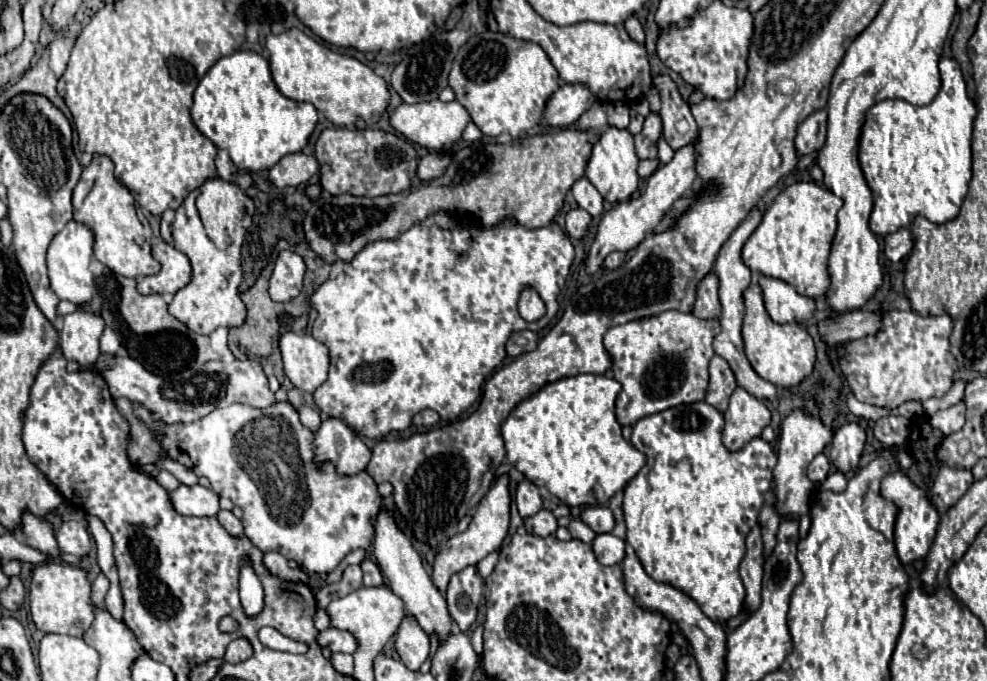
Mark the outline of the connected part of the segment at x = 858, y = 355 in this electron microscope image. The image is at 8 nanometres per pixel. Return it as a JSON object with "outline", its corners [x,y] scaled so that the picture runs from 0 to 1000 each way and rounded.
{"outline":[[[902,455],[894,464],[894,485],[890,490],[881,490],[871,499],[861,499],[849,508],[849,540],[857,561],[863,570],[863,579],[871,590],[908,599],[920,587],[936,590],[940,584],[954,584],[965,567],[965,549],[969,543],[969,529],[963,520],[963,496],[965,470],[960,461],[956,464],[932,464],[928,458],[912,458]]]}

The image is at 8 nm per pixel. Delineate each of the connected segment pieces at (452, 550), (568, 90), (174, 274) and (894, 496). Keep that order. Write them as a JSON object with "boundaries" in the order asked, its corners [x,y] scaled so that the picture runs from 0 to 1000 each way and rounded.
{"boundaries":[[[[515,696],[505,699],[501,705],[498,717],[494,720],[494,725],[486,734],[484,749],[478,758],[476,772],[468,784],[462,784],[460,790],[456,790],[452,799],[446,802],[446,808],[442,814],[442,822],[440,822],[440,840],[438,840],[438,855],[442,858],[442,863],[446,869],[452,869],[452,858],[454,858],[458,843],[470,837],[476,828],[480,831],[490,816],[505,808],[507,799],[511,796],[511,790],[515,784],[515,767],[517,767],[517,717],[515,717],[515,711],[517,711]]],[[[569,123],[553,153],[549,185],[582,182],[606,144],[594,123]]],[[[168,355],[156,358],[154,373],[162,385],[162,399],[140,411],[138,426],[142,432],[166,432],[166,429],[178,432],[182,423],[186,423],[193,414],[195,405],[193,382],[176,361]]],[[[906,690],[902,696],[898,696],[894,702],[894,714],[892,714],[892,725],[894,731],[902,734],[908,746],[908,767],[906,767],[906,799],[908,799],[908,811],[914,828],[924,828],[930,819],[936,819],[946,796],[946,784],[950,775],[950,752],[946,749],[946,743],[942,740],[938,722],[928,714],[918,693],[914,690]]]]}

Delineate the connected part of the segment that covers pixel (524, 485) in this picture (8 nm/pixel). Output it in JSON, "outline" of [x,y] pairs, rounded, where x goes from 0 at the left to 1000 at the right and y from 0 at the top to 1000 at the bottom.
{"outline":[[[529,705],[523,720],[523,743],[529,761],[535,761],[537,755],[543,755],[549,749],[549,731],[545,722],[545,714],[537,705]]]}

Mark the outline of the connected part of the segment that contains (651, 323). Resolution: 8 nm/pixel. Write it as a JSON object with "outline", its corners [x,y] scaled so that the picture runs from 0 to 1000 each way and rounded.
{"outline":[[[677,455],[663,467],[650,467],[620,479],[612,490],[612,511],[620,529],[622,555],[630,564],[624,584],[624,614],[630,626],[671,605],[687,593],[713,587],[717,570],[717,532],[723,523],[721,499],[729,488],[729,470],[711,470],[703,461]]]}

